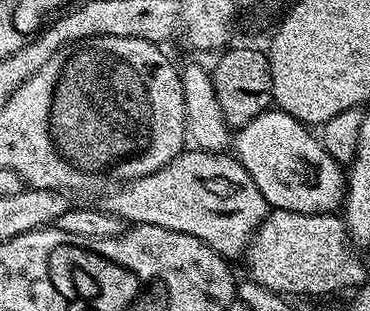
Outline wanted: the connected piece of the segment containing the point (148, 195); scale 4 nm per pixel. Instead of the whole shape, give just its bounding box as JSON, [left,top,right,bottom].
[101,150,269,258]

